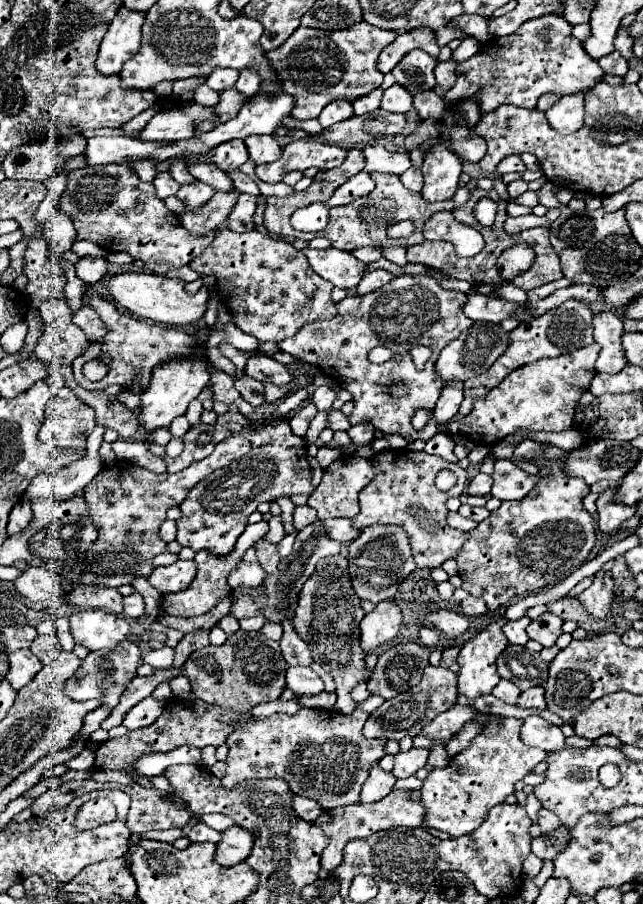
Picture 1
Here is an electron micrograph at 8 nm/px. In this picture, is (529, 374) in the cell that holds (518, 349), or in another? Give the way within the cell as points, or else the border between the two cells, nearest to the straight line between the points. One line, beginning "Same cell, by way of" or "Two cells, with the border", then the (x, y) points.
Two cells, with the border (481, 399), (487, 396), (513, 370), (543, 358), (554, 358), (566, 353), (573, 353), (578, 349)

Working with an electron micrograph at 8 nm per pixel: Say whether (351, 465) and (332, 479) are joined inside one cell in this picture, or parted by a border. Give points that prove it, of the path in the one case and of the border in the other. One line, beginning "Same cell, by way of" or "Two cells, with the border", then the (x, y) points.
Same cell, by way of (336, 474)

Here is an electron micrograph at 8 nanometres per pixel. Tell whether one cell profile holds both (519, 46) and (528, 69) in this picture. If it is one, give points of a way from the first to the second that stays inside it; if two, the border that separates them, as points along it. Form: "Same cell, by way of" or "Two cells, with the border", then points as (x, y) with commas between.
Same cell, by way of (522, 57)

